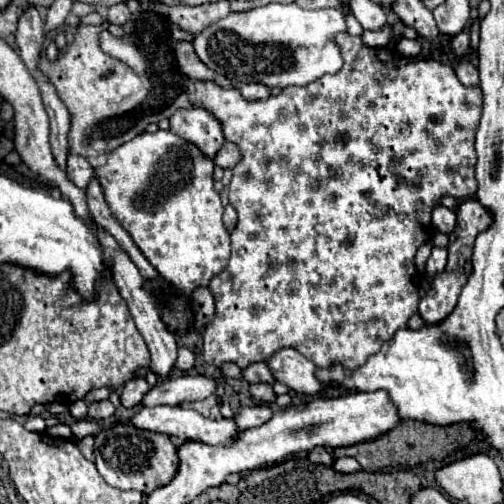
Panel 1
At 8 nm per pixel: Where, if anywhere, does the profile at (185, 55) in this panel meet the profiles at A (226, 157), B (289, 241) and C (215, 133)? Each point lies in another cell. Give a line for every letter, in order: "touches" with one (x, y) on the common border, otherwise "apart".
A: apart
B: touches (213, 80)
C: apart

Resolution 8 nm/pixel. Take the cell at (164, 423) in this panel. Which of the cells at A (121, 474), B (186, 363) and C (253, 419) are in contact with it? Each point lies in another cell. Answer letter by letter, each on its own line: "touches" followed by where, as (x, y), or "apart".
A: touches (149, 429)
B: apart
C: touches (235, 424)

